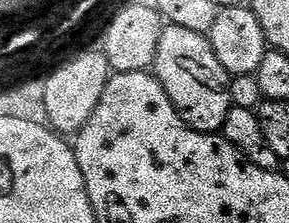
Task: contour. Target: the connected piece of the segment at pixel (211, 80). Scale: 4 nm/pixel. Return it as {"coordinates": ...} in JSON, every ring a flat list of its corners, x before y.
{"coordinates":[[164,26,161,45,157,45,153,74,165,89,169,101,173,101,179,116,192,129,208,133,222,132,225,117,232,108,232,76,227,74,221,61,217,61,217,53,213,53,207,35,193,33,193,29]]}

